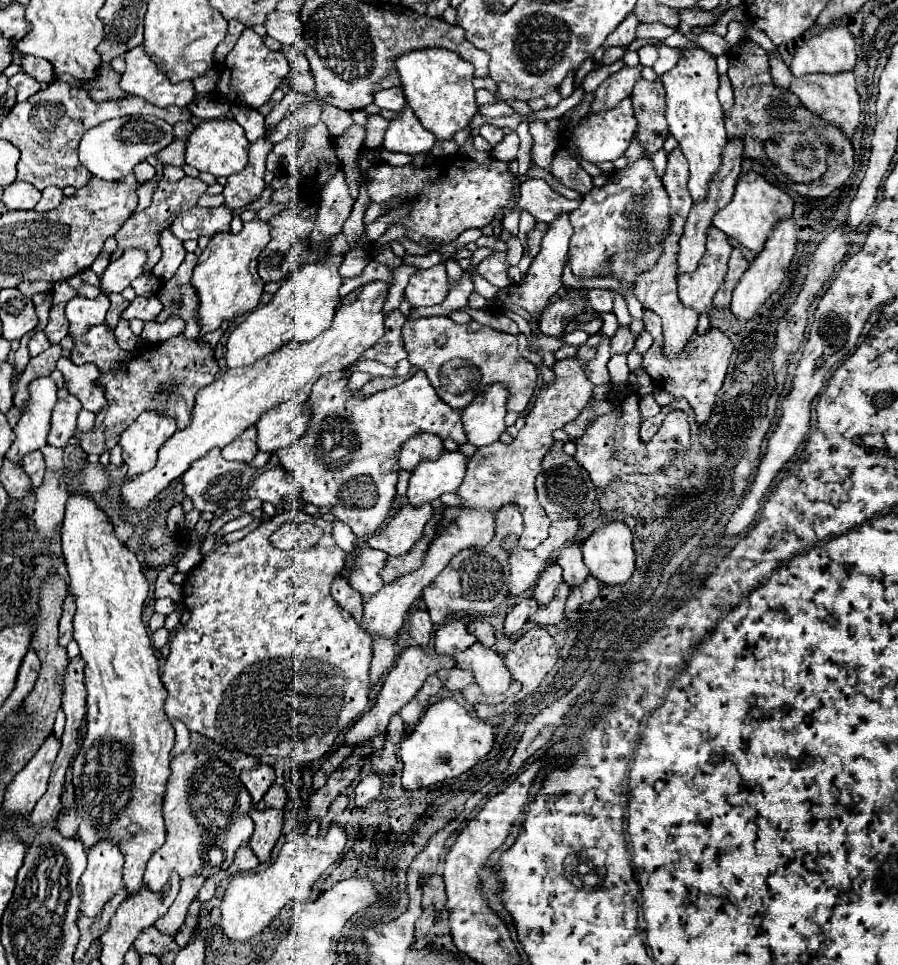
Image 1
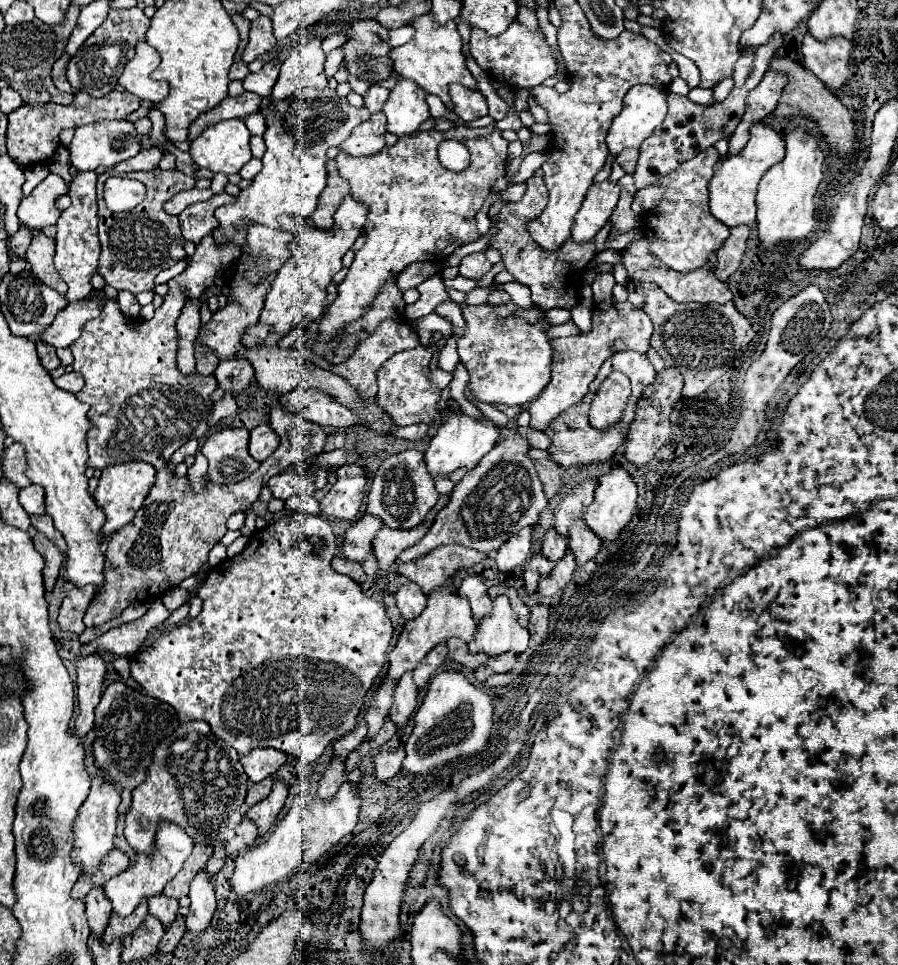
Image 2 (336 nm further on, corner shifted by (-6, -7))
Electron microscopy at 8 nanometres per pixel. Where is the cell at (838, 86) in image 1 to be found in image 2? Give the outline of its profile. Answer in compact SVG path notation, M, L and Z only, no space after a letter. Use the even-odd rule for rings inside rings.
M809 32L803 40L803 64L811 70L819 80L825 82L829 90L837 90L851 76L851 50L853 44L843 38L827 38L825 42L817 42Z

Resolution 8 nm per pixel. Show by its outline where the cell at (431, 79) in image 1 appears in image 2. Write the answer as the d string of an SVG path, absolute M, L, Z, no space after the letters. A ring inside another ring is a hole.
M423 14L419 18L409 20L407 26L411 26L415 30L415 34L407 44L393 48L389 52L389 56L393 60L393 70L397 74L401 74L403 78L415 80L427 94L439 96L449 108L453 108L451 98L449 98L451 82L459 82L467 88L477 88L471 72L465 66L465 56L461 52L461 36L457 32L457 24L453 20L447 24L439 24L431 18L431 14Z

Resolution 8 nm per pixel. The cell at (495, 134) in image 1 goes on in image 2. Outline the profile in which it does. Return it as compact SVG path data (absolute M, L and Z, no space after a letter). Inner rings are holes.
M451 84L449 96L451 96L451 102L453 102L453 112L463 122L487 116L487 100L479 90L463 88L461 84Z

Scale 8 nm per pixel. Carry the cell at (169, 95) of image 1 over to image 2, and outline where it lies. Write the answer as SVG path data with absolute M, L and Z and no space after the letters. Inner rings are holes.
M137 42L135 56L125 64L123 74L119 76L119 84L141 100L161 102L167 96L169 86L165 82L151 80L150 76L160 62L159 52L155 48L151 48L147 42Z

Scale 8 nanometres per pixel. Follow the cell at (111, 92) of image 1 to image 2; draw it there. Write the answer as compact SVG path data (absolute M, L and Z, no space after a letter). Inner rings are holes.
M63 54L63 56L53 64L53 68L51 68L51 78L53 78L53 84L55 84L59 90L73 94L73 86L65 80L65 64L67 64L67 62L69 62L69 56Z

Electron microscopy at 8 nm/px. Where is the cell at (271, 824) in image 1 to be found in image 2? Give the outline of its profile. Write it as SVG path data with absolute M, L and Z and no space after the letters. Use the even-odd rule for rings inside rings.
M273 778L271 794L247 810L247 816L257 824L259 834L265 834L273 826L279 810L285 804L285 798L287 798L287 782Z

